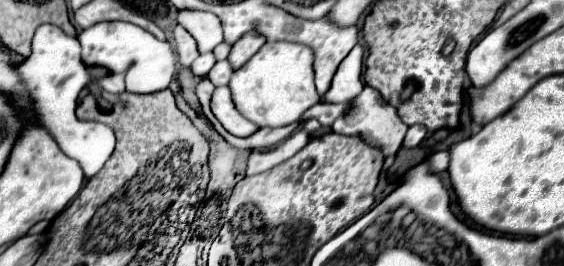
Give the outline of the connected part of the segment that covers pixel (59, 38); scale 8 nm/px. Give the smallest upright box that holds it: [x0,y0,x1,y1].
[16,24,126,176]

